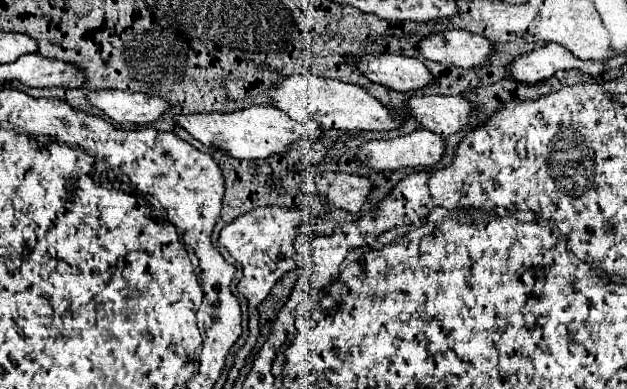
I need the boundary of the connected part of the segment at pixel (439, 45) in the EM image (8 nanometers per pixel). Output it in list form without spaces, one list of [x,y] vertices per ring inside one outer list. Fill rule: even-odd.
[[[445,30],[441,34],[423,36],[417,50],[427,60],[459,68],[475,68],[481,66],[491,54],[491,42],[467,30]]]

